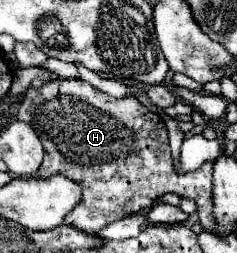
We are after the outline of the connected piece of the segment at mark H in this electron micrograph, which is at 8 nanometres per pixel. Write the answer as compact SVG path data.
M58 79L40 89L30 87L24 93L18 119L28 123L44 145L46 153L38 175L66 175L84 185L80 205L68 213L66 225L96 233L108 223L152 205L160 195L176 193L198 205L206 231L216 227L212 219L212 163L194 173L176 175L166 125L152 111L146 121L146 107L138 99L114 99L82 79Z

